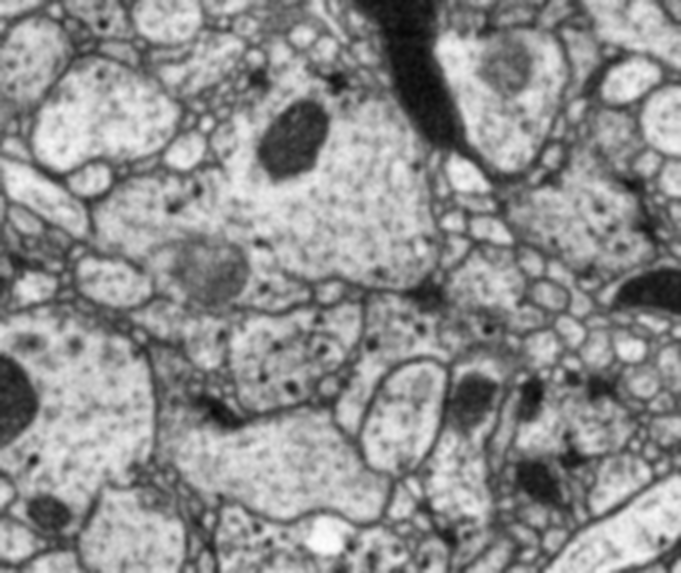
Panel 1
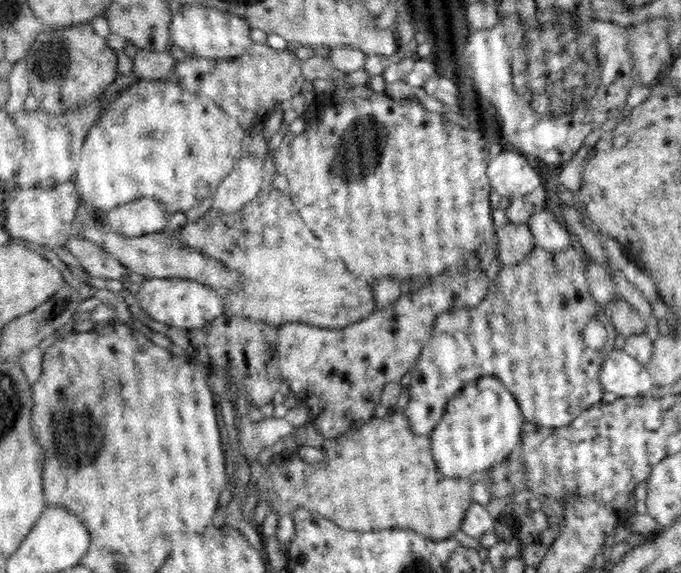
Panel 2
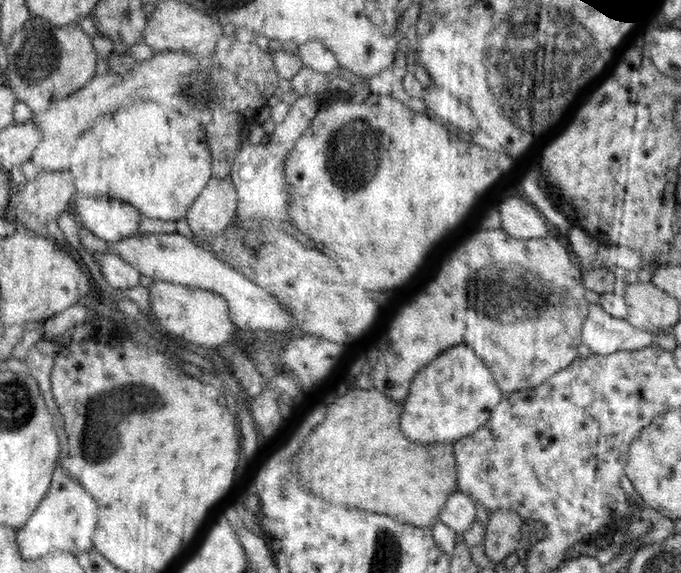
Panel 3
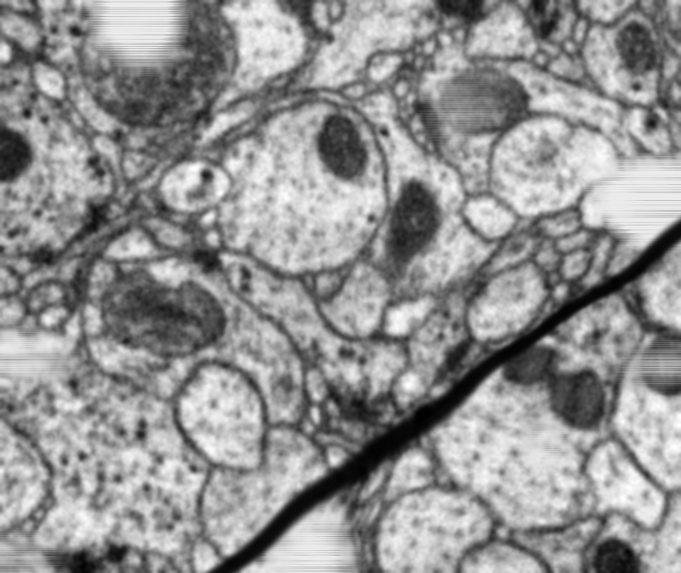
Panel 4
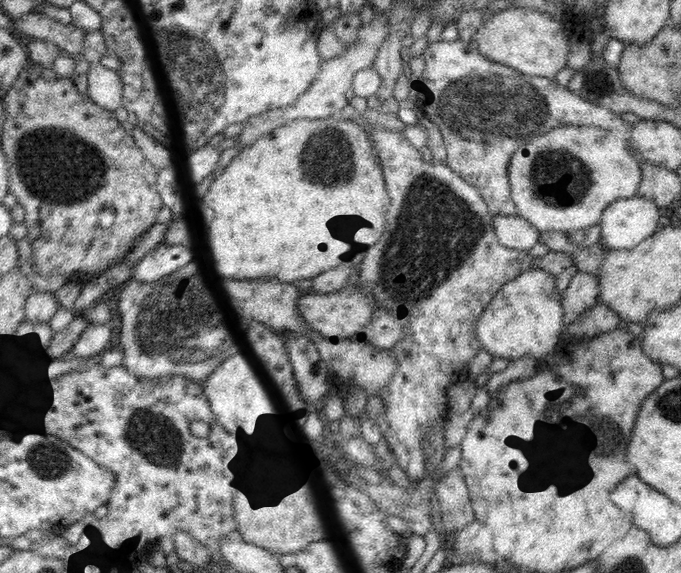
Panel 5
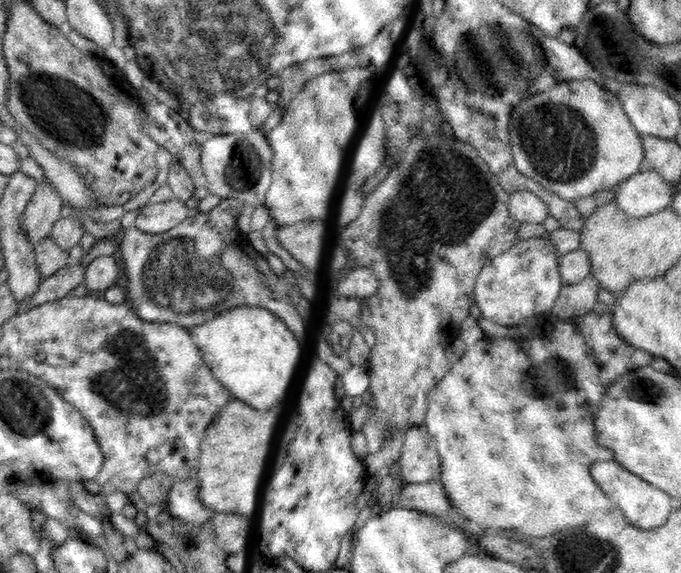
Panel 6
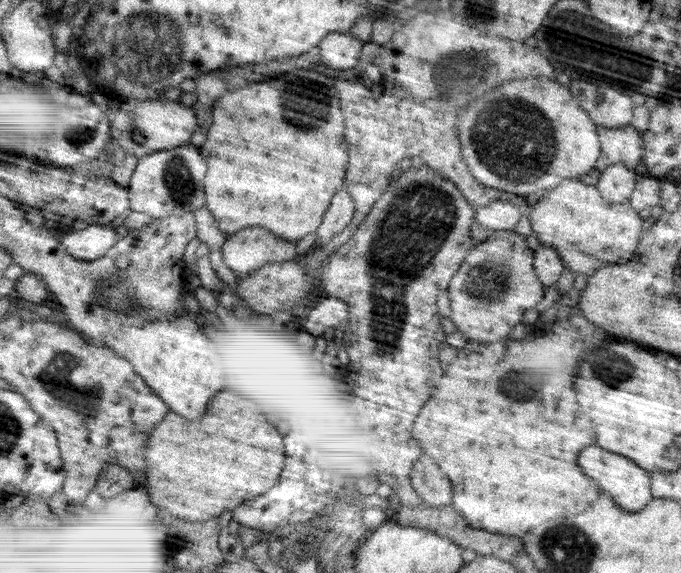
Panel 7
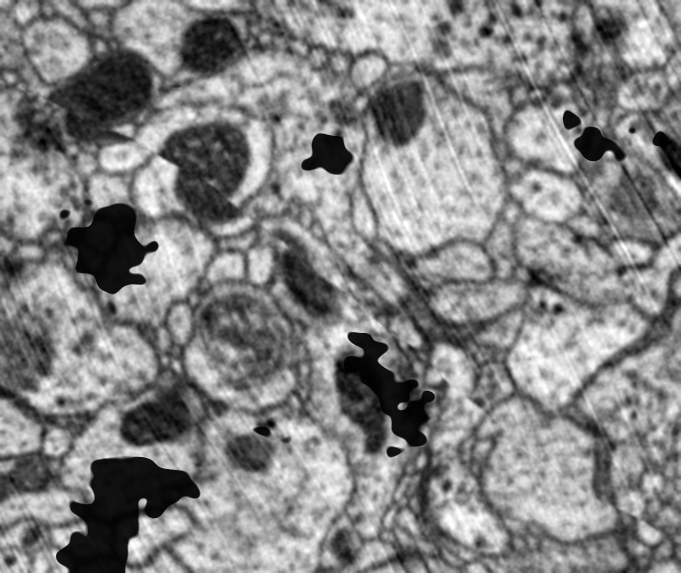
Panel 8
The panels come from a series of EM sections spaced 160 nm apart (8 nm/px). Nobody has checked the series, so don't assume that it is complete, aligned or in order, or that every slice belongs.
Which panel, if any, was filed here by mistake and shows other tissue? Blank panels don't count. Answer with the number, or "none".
none

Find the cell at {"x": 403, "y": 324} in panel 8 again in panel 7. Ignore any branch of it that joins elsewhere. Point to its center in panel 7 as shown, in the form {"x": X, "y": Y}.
{"x": 329, "y": 313}

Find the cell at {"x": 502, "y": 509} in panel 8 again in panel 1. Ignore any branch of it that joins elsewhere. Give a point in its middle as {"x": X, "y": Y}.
{"x": 280, "y": 466}

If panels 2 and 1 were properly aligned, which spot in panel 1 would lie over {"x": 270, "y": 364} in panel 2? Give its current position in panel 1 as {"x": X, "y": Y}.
{"x": 217, "y": 340}

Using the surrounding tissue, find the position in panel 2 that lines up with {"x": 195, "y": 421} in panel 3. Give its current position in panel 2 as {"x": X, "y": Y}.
{"x": 188, "y": 412}

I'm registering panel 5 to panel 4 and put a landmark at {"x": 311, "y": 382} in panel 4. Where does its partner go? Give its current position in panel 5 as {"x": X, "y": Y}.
{"x": 306, "y": 387}

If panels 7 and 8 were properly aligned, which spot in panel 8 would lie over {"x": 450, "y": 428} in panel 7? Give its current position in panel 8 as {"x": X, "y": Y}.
{"x": 311, "y": 487}

